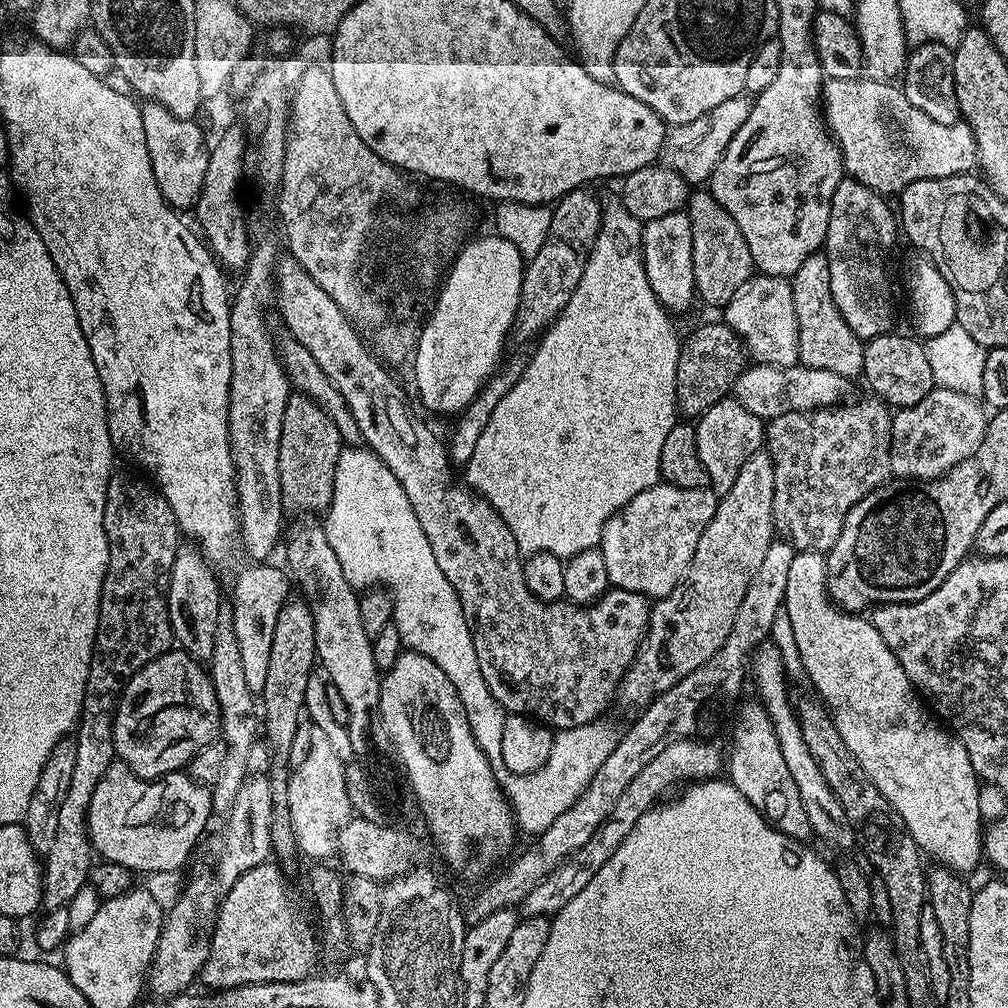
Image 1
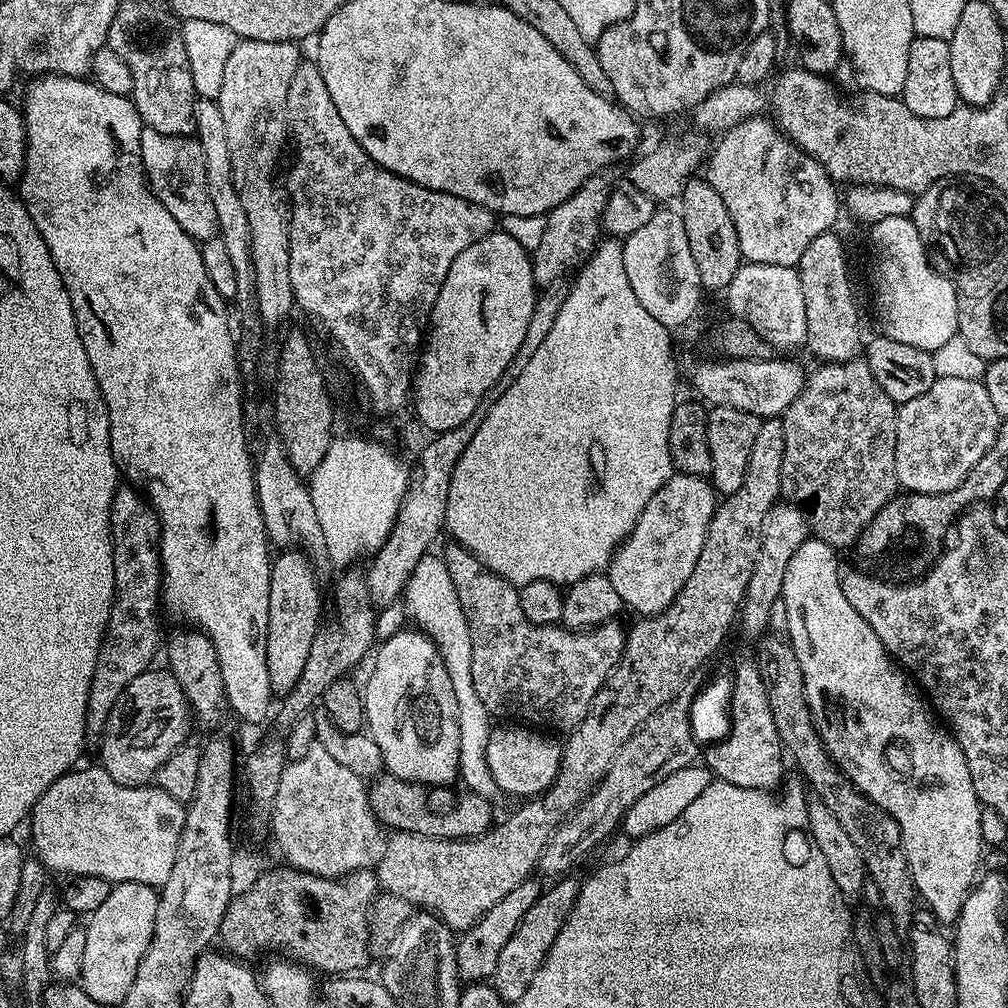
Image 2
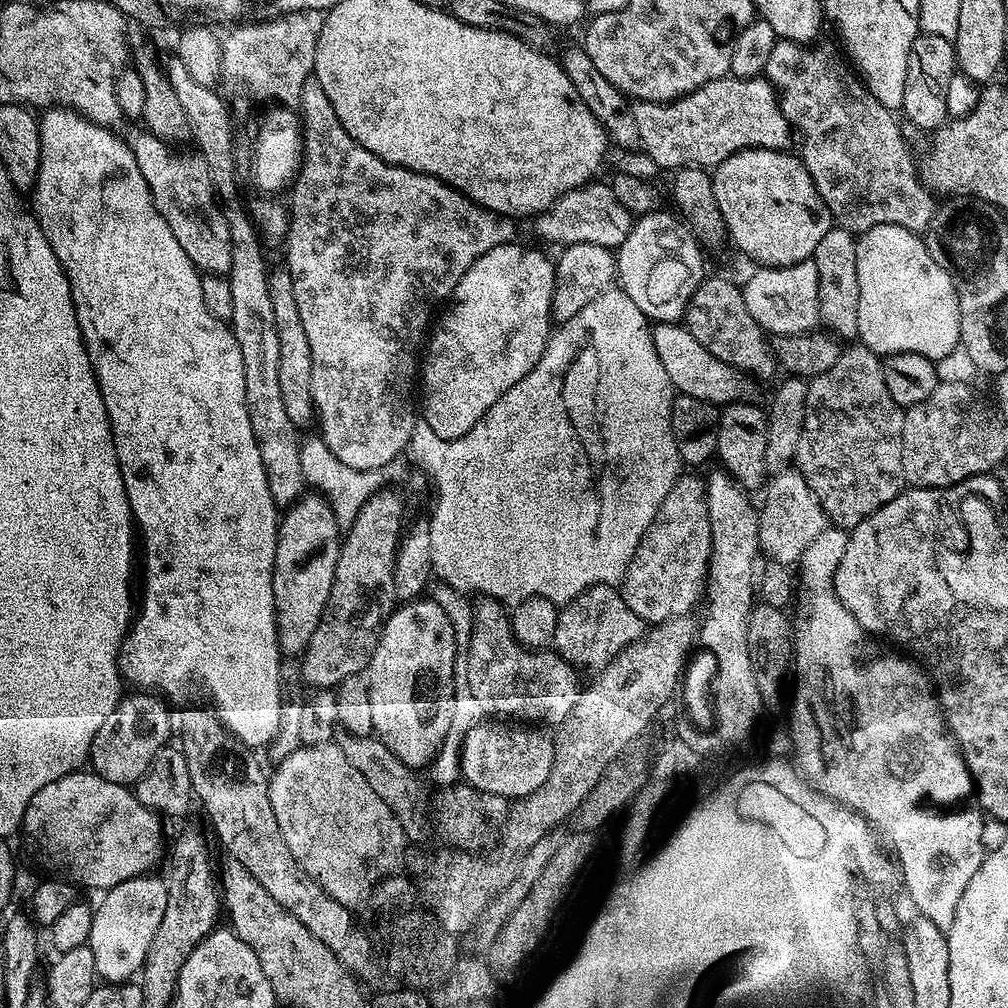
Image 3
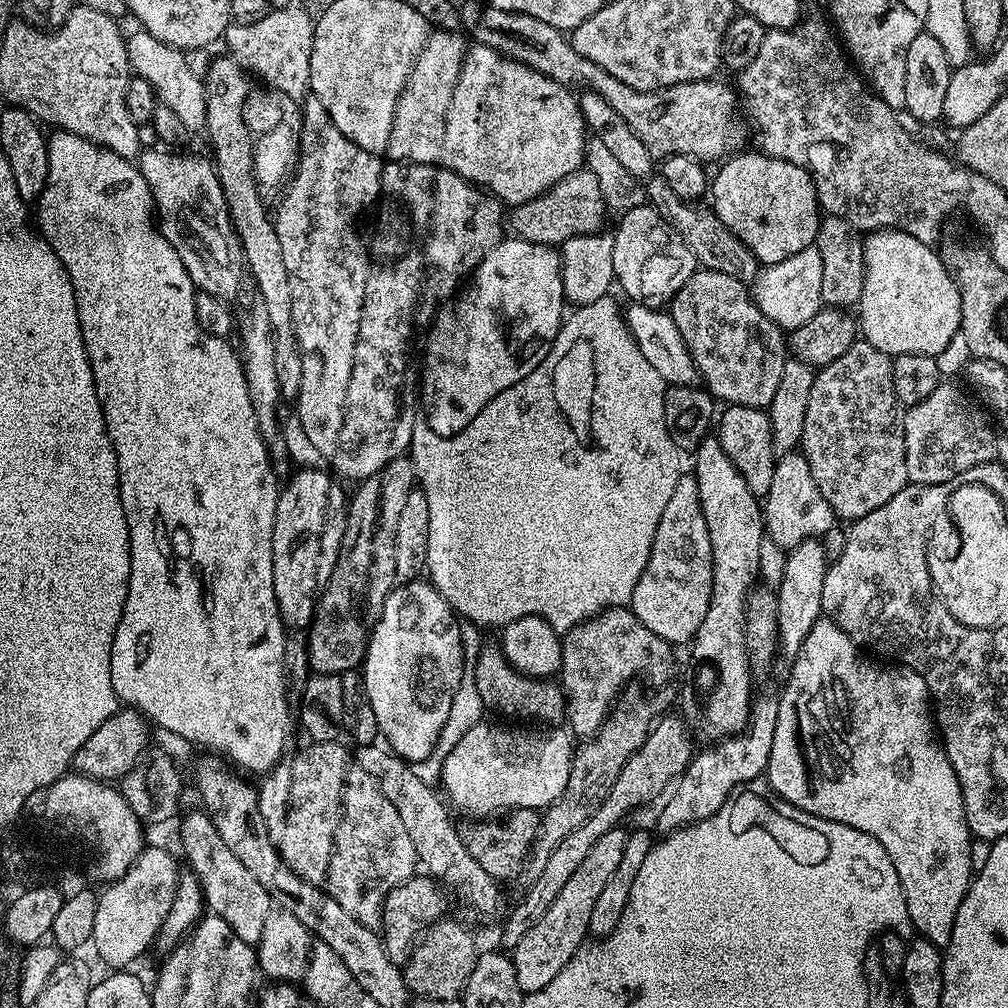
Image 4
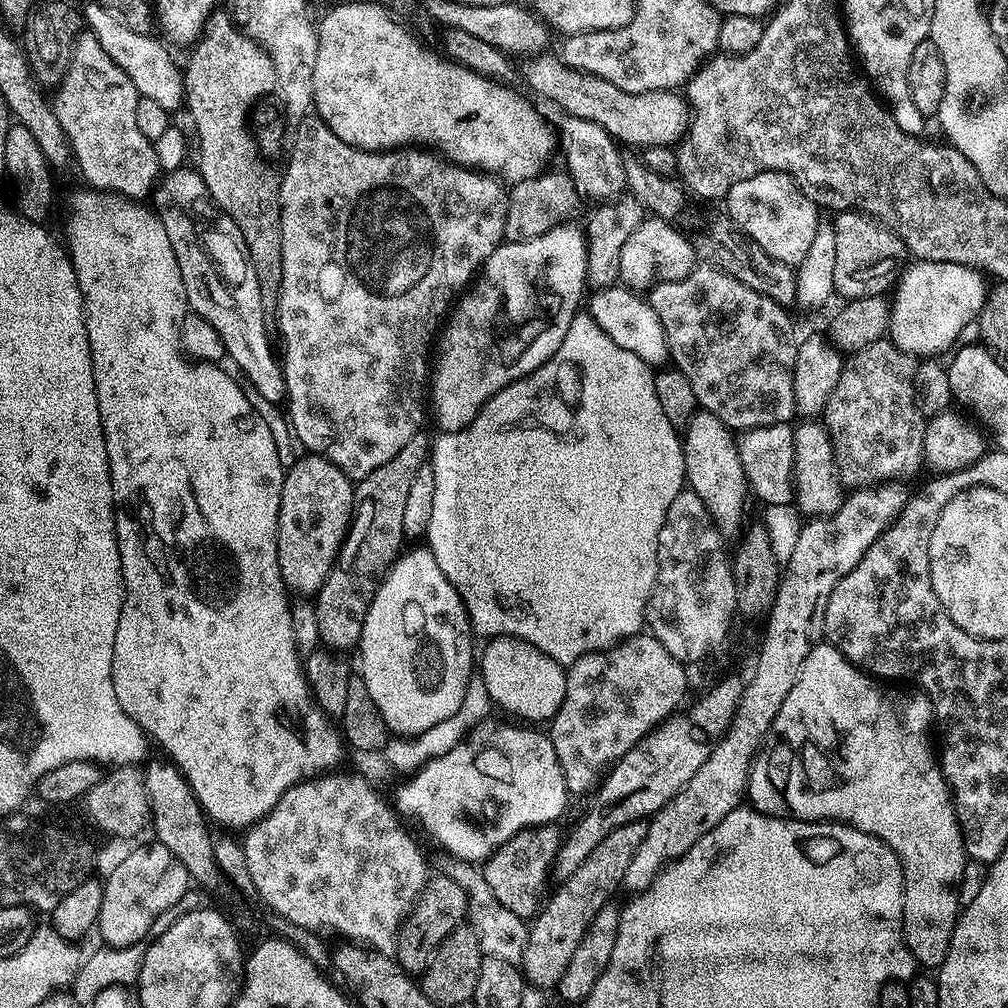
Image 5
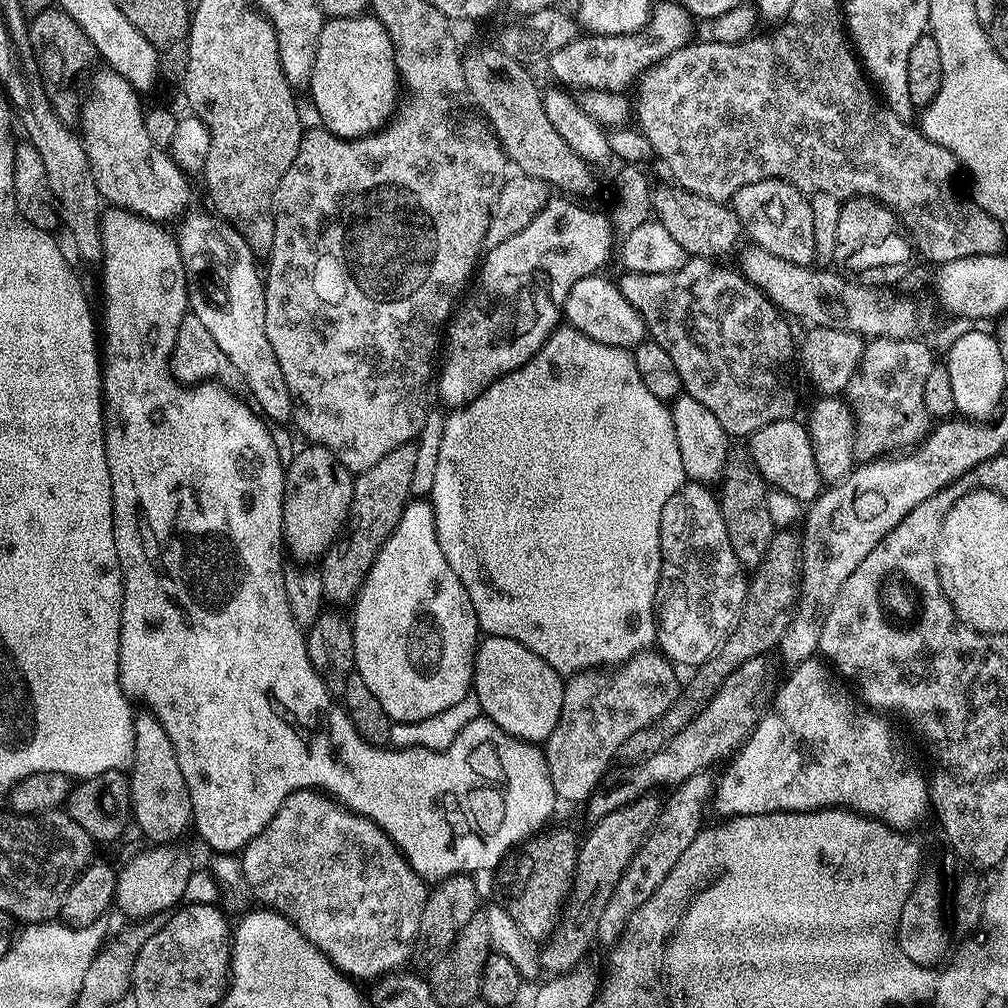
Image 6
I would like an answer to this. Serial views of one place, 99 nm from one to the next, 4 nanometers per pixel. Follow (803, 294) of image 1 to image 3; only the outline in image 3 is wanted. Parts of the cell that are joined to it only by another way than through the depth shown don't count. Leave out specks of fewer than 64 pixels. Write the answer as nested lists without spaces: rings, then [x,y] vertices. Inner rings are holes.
[[[834,226],[818,242],[815,254],[818,270],[819,323],[833,337],[856,336],[858,330],[858,262],[856,261],[857,237],[848,229]]]

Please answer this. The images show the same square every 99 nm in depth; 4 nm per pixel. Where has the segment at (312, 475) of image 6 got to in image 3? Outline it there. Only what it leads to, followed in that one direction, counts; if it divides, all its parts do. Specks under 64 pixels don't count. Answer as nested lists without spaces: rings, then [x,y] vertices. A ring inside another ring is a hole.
[[[305,494],[279,517],[272,567],[272,598],[276,608],[276,645],[285,657],[303,653],[330,596],[341,531],[323,496]]]

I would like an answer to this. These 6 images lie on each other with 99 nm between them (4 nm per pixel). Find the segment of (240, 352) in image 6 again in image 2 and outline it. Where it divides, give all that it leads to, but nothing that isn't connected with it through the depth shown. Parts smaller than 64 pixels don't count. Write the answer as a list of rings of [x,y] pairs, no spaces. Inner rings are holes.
[[[141,127],[140,153],[144,163],[144,175],[152,187],[152,193],[170,210],[174,222],[197,241],[211,240],[218,227],[214,214],[214,202],[210,202],[210,190],[206,186],[206,158],[202,154],[199,139],[192,136],[158,134],[158,130]]]

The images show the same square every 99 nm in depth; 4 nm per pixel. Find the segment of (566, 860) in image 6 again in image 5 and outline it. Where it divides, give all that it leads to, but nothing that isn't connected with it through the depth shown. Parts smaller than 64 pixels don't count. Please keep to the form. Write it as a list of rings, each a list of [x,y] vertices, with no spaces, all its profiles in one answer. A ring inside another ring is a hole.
[[[550,823],[537,824],[535,828],[524,828],[483,861],[482,871],[486,886],[494,890],[494,898],[498,898],[498,902],[502,902],[506,910],[514,910],[514,914],[525,918],[535,917],[540,911],[542,897],[545,895],[544,883],[549,883],[552,863],[558,854],[562,839],[562,832],[556,827],[555,823]]]

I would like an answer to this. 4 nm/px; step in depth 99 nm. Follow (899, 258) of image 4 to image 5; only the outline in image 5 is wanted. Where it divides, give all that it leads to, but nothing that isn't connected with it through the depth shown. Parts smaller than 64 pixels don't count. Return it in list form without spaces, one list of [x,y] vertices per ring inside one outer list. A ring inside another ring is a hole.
[[[916,260],[906,268],[899,273],[896,293],[890,296],[887,335],[912,356],[939,357],[939,352],[947,353],[959,341],[962,326],[979,317],[986,295],[985,277],[974,268],[933,260]]]

